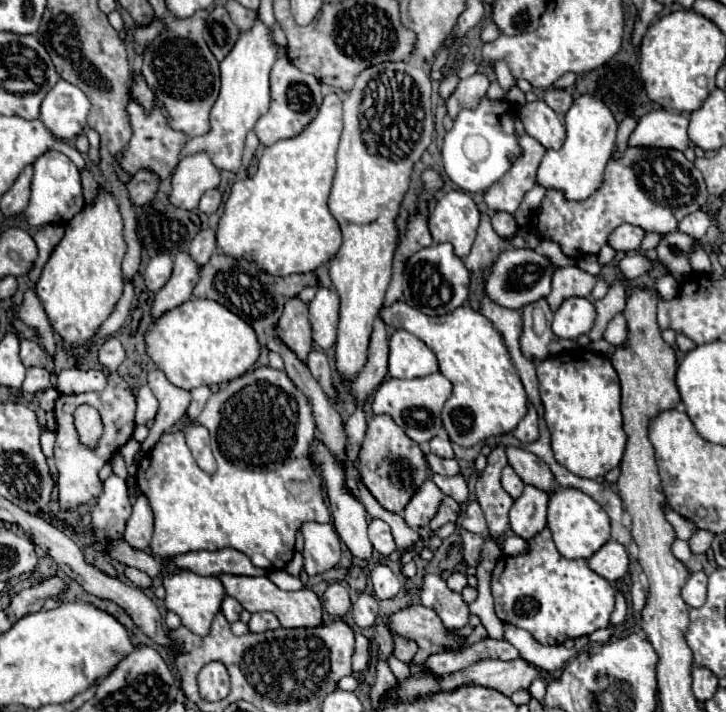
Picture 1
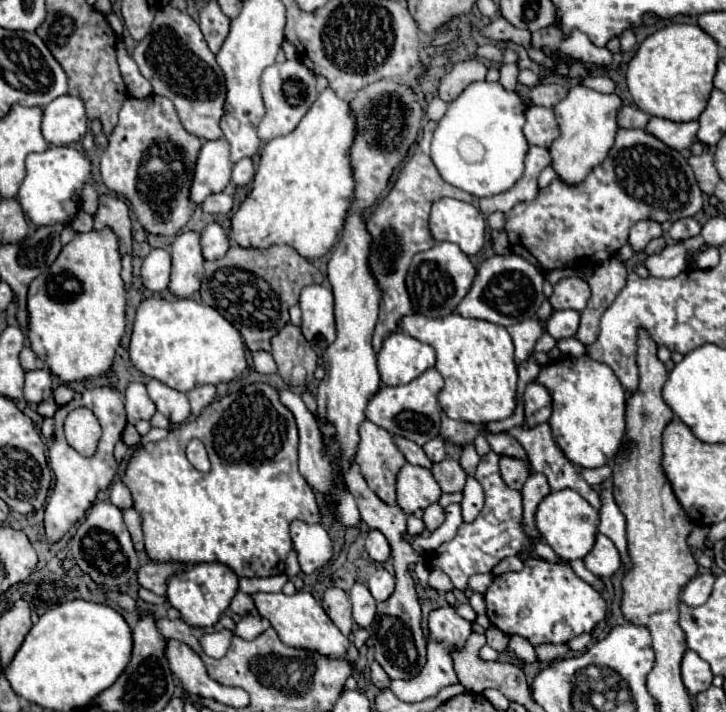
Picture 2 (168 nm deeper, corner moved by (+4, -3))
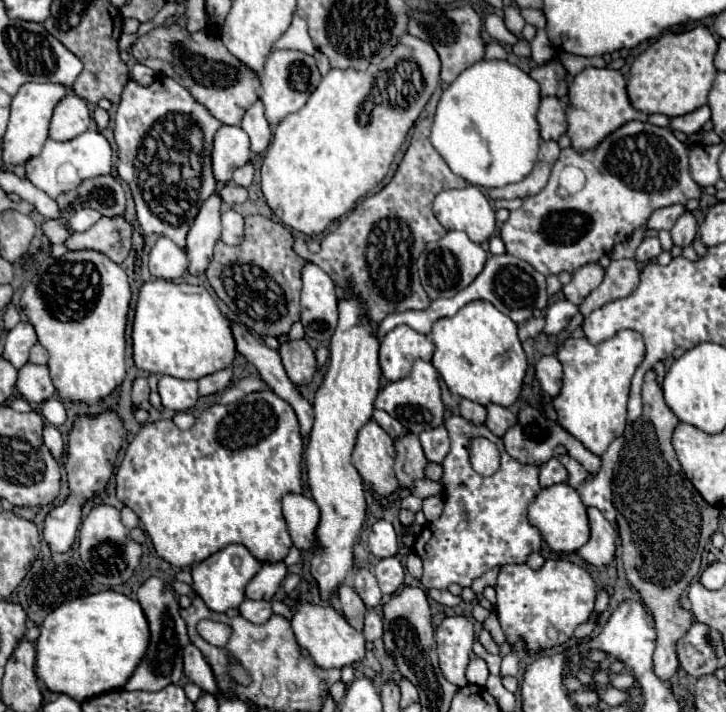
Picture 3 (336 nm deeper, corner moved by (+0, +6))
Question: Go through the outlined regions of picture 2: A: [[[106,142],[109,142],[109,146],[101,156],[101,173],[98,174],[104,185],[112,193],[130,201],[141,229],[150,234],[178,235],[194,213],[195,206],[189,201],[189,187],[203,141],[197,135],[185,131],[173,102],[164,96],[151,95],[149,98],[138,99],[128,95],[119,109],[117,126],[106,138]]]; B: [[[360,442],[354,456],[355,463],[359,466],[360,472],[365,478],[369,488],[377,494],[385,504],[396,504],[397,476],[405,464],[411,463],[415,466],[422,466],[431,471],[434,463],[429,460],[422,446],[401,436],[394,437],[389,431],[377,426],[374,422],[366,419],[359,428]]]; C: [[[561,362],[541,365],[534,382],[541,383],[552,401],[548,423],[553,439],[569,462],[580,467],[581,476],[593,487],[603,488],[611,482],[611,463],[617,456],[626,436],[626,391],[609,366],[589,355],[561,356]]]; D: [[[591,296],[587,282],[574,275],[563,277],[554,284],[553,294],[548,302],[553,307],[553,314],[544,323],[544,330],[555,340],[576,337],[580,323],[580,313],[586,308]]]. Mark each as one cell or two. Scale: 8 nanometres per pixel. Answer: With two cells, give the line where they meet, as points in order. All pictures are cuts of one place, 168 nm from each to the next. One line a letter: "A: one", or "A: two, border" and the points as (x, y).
A: one
B: two, border (394, 437), (394, 443), (404, 455), (407, 463)
C: two, border (610, 465), (606, 464), (599, 467), (580, 469)
D: two, border (554, 311), (556, 309), (571, 308), (576, 309), (579, 313)

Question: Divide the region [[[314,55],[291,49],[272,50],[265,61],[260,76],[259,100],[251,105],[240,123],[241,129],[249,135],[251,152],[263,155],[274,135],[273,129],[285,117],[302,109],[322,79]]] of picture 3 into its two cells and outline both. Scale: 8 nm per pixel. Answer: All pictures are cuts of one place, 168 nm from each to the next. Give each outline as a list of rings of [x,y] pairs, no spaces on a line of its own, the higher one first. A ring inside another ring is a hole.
[[[272,50],[259,75],[261,85],[258,90],[259,100],[263,102],[265,107],[265,118],[267,118],[271,128],[276,128],[276,125],[283,118],[302,109],[311,93],[321,82],[323,75],[319,72],[315,60],[314,55],[308,55],[301,51]]]
[[[257,100],[247,109],[240,126],[249,135],[251,152],[256,156],[263,155],[272,142],[274,132],[265,118],[265,107],[262,101]]]

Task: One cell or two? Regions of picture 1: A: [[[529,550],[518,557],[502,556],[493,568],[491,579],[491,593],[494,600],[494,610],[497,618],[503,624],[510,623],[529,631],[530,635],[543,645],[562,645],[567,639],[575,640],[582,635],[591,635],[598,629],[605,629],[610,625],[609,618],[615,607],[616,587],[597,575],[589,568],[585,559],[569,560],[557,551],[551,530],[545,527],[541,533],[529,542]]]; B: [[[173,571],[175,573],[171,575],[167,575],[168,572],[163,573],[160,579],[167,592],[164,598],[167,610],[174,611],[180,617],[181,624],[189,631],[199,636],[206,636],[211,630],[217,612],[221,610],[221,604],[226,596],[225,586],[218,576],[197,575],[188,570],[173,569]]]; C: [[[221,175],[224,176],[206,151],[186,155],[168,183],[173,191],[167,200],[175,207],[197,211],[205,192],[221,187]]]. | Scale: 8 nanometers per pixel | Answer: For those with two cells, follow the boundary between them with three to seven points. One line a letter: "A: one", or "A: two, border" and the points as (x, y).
A: one
B: one
C: one

